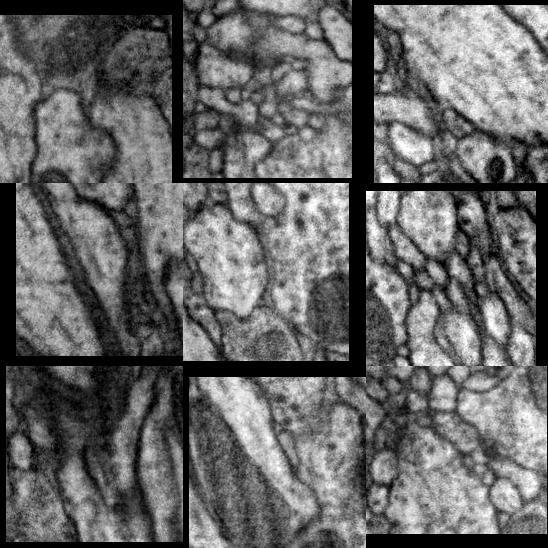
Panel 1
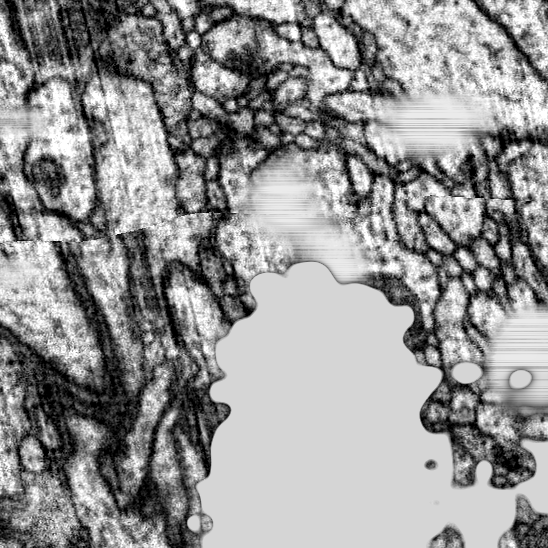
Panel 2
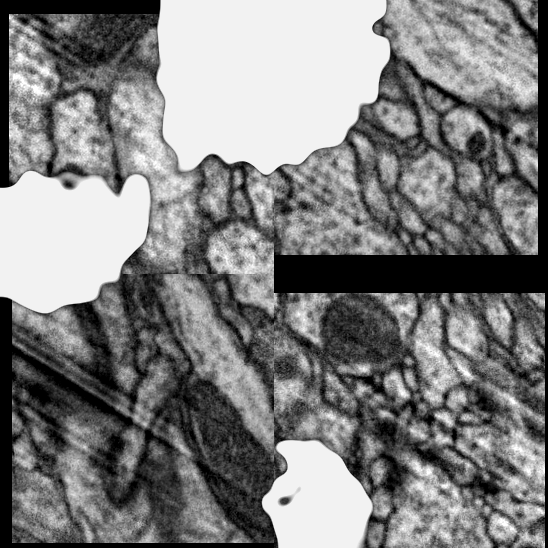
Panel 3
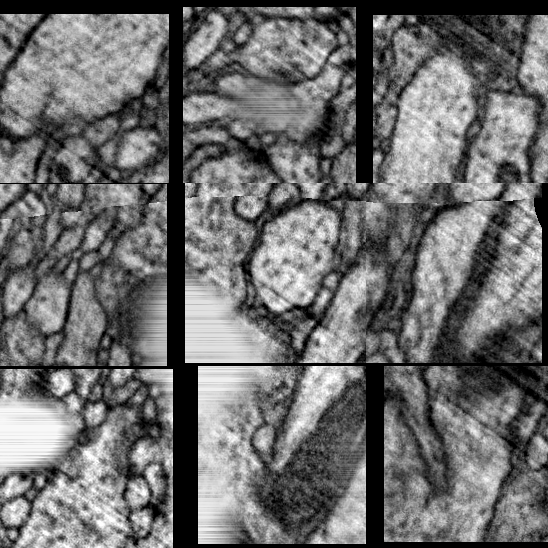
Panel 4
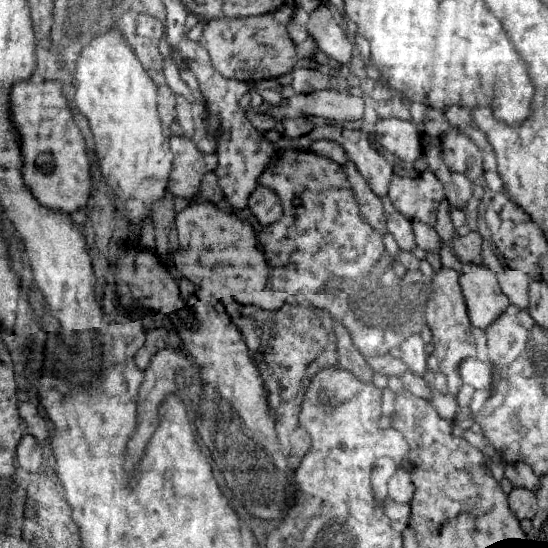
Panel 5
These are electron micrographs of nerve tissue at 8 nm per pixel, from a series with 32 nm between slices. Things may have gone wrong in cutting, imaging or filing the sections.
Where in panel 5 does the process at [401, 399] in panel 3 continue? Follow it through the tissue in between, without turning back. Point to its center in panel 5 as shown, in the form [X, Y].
[412, 351]

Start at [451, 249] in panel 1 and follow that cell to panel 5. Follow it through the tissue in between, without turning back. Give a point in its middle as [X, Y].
[417, 199]

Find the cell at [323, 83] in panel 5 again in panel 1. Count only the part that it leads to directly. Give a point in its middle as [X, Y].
[292, 83]

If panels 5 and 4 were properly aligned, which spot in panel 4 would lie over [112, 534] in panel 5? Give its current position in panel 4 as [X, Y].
[454, 532]

